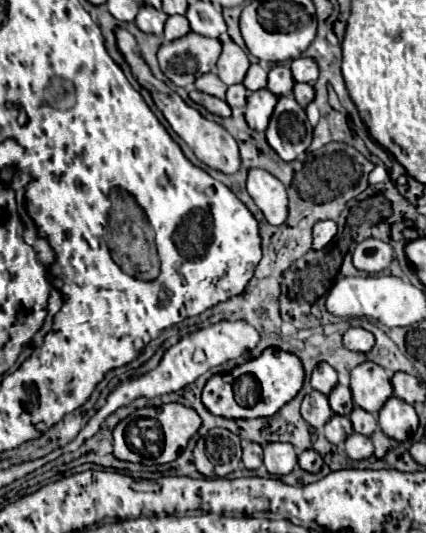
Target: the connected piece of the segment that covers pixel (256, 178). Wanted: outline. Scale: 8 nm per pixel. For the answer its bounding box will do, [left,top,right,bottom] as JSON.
[246,169,288,225]

